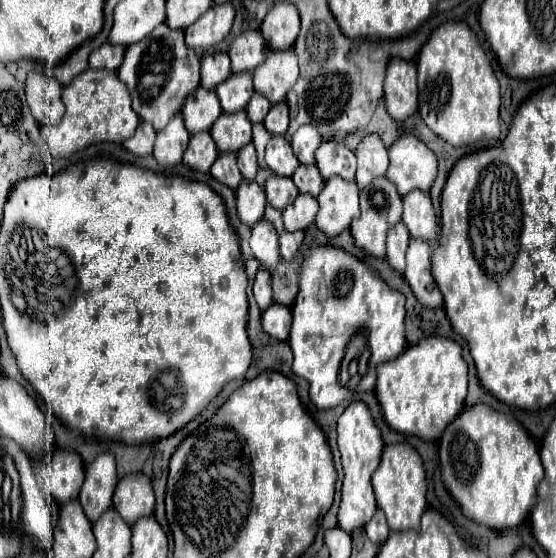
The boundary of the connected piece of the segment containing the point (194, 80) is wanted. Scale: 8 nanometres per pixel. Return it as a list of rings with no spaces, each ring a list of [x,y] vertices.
[[[161,24],[151,32],[151,36],[127,48],[125,60],[117,74],[127,84],[133,98],[133,110],[139,118],[149,120],[155,130],[161,130],[181,110],[185,96],[197,90],[199,70],[201,60],[195,50],[185,44],[185,32],[171,30],[167,24]]]

